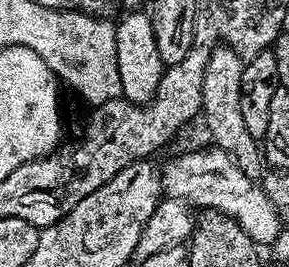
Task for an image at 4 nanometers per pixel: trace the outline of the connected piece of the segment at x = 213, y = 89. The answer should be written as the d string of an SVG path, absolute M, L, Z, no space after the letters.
M220 43L210 52L210 58L204 67L201 116L206 117L206 125L210 128L210 137L214 140L211 142L217 148L223 149L239 165L244 175L258 179L264 173L264 168L262 169L262 165L264 166L264 149L259 138L248 135L248 126L244 124L244 118L240 112L240 79L242 78L243 64L240 55L236 55L236 51L225 43Z

